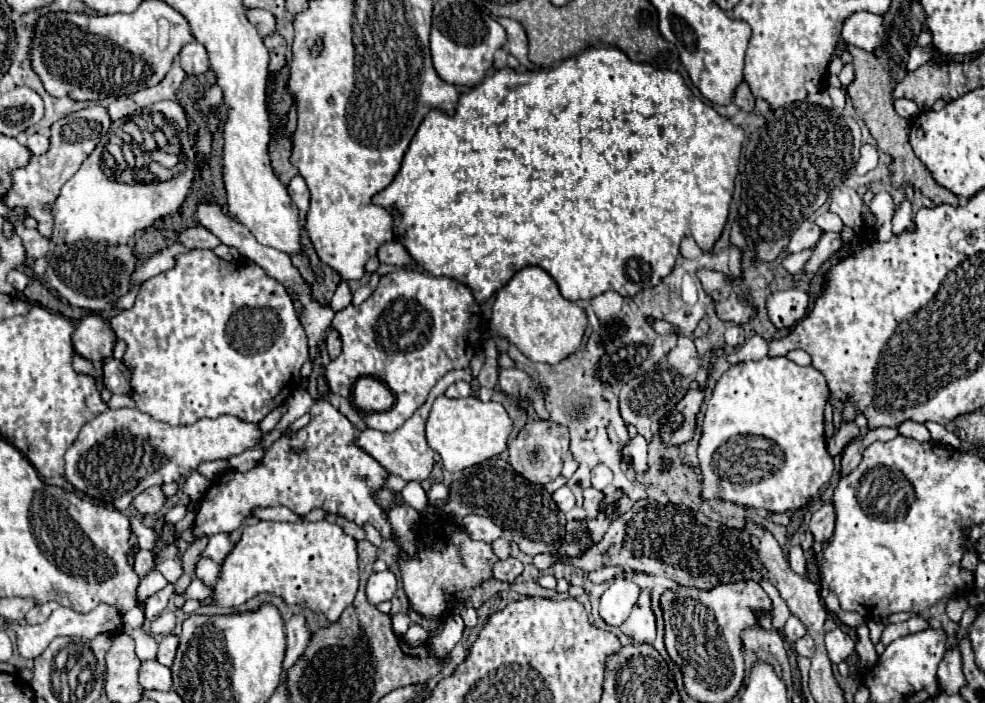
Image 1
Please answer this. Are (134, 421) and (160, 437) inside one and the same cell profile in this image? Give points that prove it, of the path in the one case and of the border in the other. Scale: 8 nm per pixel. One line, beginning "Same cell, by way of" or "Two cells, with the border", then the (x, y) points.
Same cell, by way of (144, 428)

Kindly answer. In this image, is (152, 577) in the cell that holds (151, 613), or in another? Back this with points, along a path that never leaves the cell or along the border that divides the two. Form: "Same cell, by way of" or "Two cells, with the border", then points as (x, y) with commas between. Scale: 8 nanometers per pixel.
Two cells, with the border (142, 609), (147, 598), (166, 588), (168, 583)

